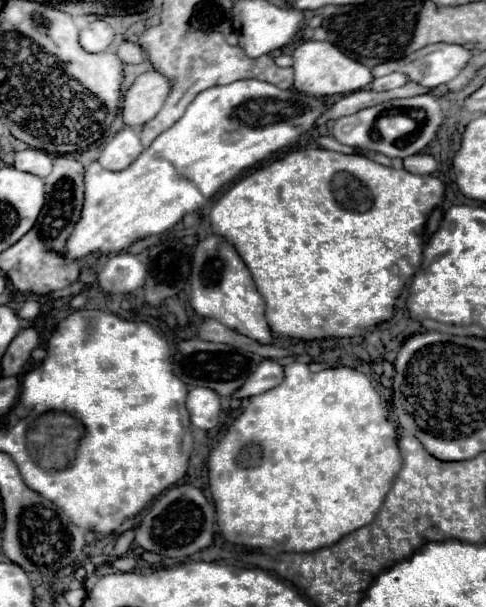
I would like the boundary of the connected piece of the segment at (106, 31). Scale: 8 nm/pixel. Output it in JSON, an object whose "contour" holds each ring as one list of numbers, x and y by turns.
{"contour":[[103,20,91,22,87,28,81,30,79,42,87,52,107,52,115,40,115,30,107,26]]}

